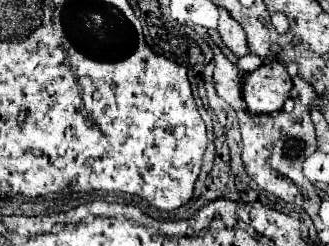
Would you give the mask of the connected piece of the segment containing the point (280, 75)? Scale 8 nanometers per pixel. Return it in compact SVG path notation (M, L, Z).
M264 62L242 80L242 96L250 114L272 114L282 110L290 98L292 78L282 62Z

